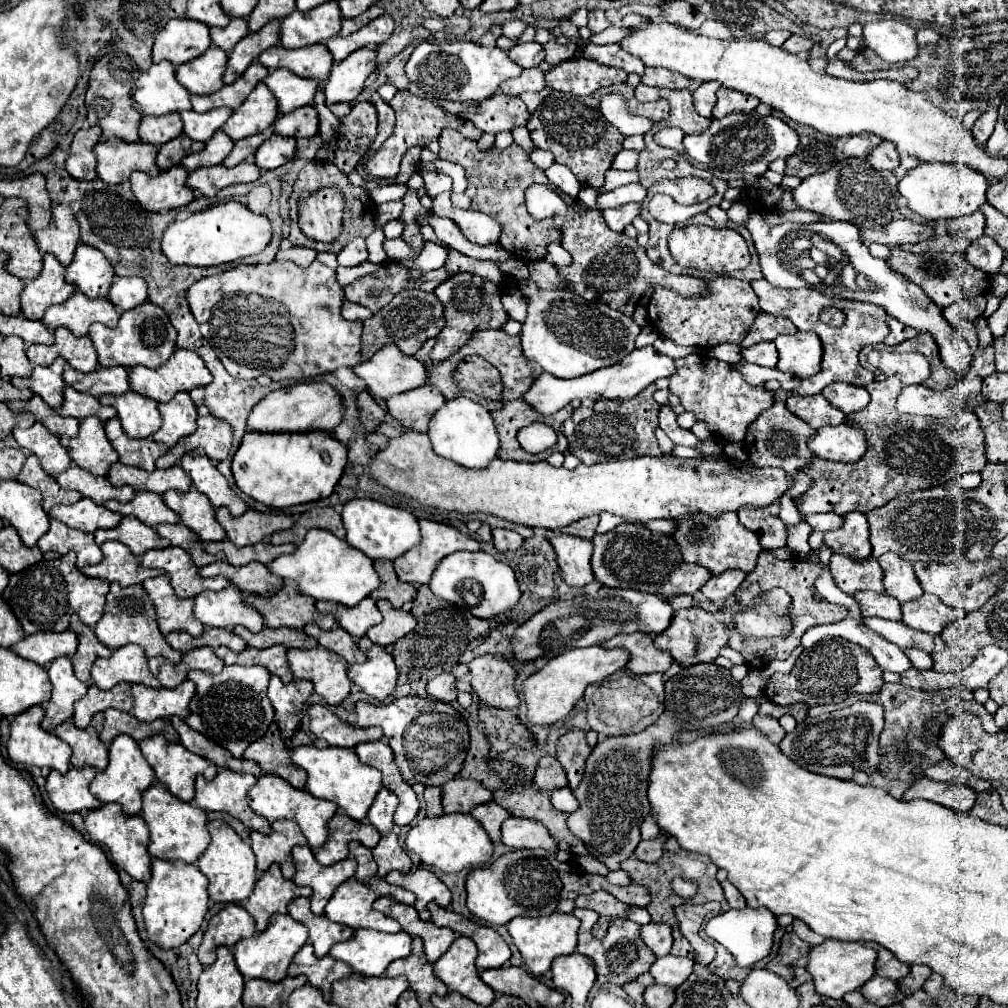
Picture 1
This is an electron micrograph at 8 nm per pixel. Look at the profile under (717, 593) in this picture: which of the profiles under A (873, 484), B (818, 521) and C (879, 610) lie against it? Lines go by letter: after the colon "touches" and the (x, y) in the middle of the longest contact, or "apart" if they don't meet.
A: apart
B: apart
C: apart

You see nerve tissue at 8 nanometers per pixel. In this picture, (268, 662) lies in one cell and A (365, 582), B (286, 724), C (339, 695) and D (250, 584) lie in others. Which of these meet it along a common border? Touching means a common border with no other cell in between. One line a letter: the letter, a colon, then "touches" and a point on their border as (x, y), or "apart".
A: apart
B: touches (281, 679)
C: touches (288, 664)
D: apart

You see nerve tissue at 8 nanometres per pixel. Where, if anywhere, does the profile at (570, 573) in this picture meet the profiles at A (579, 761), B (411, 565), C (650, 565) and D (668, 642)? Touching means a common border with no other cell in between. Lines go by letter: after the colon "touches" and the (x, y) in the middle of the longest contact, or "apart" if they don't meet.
A: apart
B: apart
C: touches (590, 560)
D: apart

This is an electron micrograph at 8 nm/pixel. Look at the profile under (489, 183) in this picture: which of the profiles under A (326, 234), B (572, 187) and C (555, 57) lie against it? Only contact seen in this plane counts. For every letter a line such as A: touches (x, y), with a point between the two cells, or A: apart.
A: apart
B: touches (547, 177)
C: apart

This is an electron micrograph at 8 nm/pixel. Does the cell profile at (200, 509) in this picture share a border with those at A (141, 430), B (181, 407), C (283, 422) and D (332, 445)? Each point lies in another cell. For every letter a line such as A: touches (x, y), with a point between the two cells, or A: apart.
A: apart
B: apart
C: apart
D: apart

